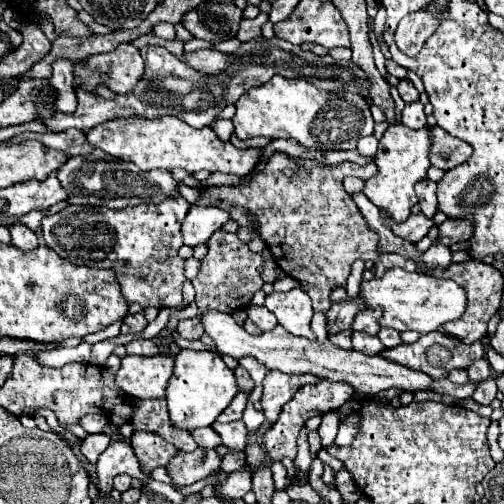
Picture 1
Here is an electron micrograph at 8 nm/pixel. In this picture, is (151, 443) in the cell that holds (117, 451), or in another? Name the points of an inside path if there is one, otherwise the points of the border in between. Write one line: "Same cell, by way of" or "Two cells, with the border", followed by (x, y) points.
Two cells, with the border (129, 441), (134, 449), (134, 454), (138, 457), (142, 472), (146, 477), (150, 477)

